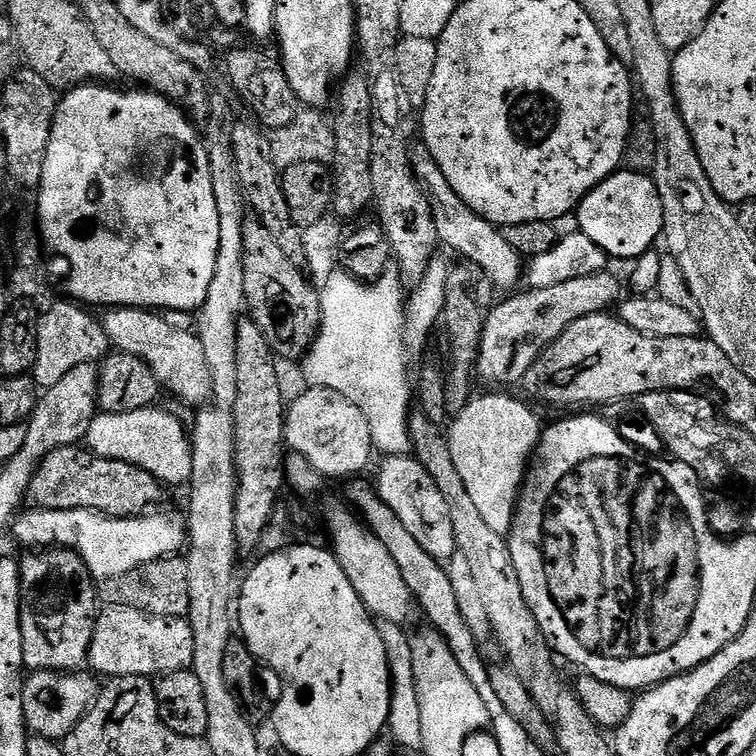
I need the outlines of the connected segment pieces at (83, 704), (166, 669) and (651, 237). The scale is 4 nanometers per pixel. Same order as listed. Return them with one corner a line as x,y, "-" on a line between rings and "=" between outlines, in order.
84,670
70,672
33,672
23,681
21,690
24,724
32,736
41,736
55,742
63,742
82,722
85,714
91,710
100,695
101,685
96,684
97,677
=
108,606
97,615
96,629
90,642
86,661
93,673
104,678
146,676
159,678
171,672
191,669
194,636
184,618
148,616
126,606
=
617,170
608,177
601,180
592,191
585,194
583,200
578,205
578,215
580,219
579,231
590,238
609,258
616,256
620,260
635,261
637,256
649,251
653,247
652,243
662,236
664,227
664,208
660,205
660,195
656,189
656,181
651,175
642,172
630,172
627,170

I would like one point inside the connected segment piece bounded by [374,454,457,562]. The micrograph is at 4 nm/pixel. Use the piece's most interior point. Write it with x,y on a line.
402,484

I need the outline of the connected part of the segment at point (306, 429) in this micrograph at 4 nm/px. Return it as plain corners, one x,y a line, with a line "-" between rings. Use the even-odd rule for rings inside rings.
309,388
303,389
304,393
297,398
296,401
289,403
286,408
286,415
284,417
284,444
287,447
292,447
291,451
297,456
301,456
303,460
309,463
309,466
314,469
315,472
319,472
321,477
328,478
328,476
352,476
348,478
356,478
360,471
368,464
368,459
374,456
374,449
372,447
372,435
370,434
370,426
366,422
364,417
364,410
358,408
350,403
346,398
342,398
342,394
338,394
334,390
326,390
325,388

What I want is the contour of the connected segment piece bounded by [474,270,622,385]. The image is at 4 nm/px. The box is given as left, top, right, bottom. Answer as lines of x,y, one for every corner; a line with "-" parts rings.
605,270
586,278
558,282
558,286
528,288
512,294
517,296
509,300
500,300
485,320
475,375
488,384
519,385
544,349
549,348
571,324
578,322
578,318
586,318
595,312
605,313
621,303
620,280
610,273

